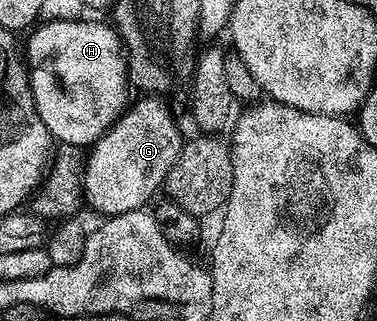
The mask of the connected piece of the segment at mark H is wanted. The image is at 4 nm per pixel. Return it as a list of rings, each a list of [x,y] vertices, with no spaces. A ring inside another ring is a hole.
[[[86,20],[48,21],[39,24],[29,34],[31,37],[27,39],[26,45],[24,41],[24,57],[32,63],[28,72],[34,106],[40,119],[44,119],[44,127],[48,127],[50,136],[55,142],[64,145],[90,147],[126,112],[132,86],[128,80],[128,57],[117,29],[107,22],[105,25],[102,21]]]

